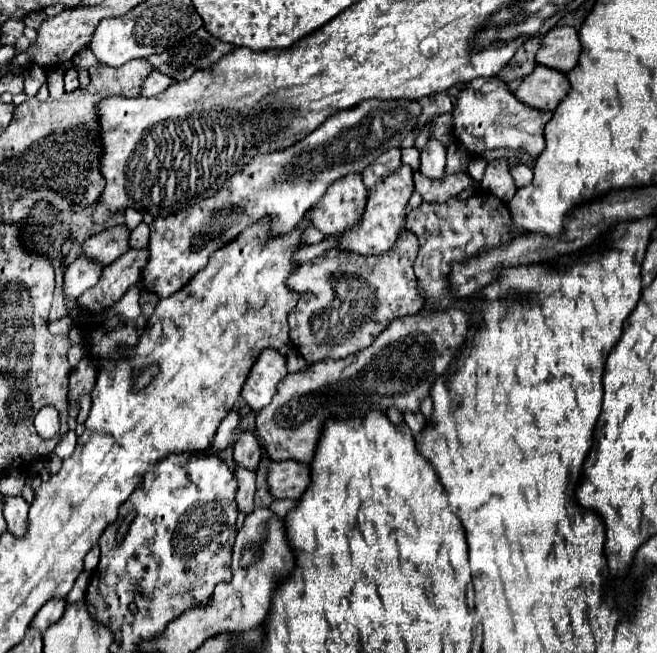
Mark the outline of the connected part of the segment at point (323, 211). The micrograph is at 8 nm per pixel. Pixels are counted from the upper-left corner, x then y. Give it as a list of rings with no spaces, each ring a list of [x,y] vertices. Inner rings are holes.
[[[359,173],[331,183],[323,199],[309,211],[309,221],[325,235],[341,235],[359,225],[367,205],[367,189]]]

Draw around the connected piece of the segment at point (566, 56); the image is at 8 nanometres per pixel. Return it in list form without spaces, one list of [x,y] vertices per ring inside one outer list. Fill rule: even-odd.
[[[569,25],[555,27],[547,35],[543,35],[543,45],[537,53],[537,63],[569,73],[577,65],[579,53],[581,53],[579,31]]]

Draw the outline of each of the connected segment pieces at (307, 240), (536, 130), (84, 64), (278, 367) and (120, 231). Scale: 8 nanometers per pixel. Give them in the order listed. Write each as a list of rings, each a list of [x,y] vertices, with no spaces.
[[[303,223],[303,245],[319,243],[319,241],[323,241],[323,239],[325,239],[325,235],[321,235],[315,227],[311,227],[311,225]]]
[[[479,77],[467,83],[467,87],[457,97],[457,107],[453,111],[453,133],[455,139],[471,153],[483,155],[491,149],[513,149],[525,151],[533,161],[545,149],[543,129],[551,119],[551,111],[529,109],[511,91],[509,85],[499,77]]]
[[[89,47],[83,49],[83,51],[79,51],[79,53],[73,57],[73,65],[75,65],[75,67],[81,67],[81,69],[89,69],[89,67],[95,65],[95,63],[99,63],[99,61],[95,61],[95,55],[91,55],[91,49],[89,49]]]
[[[263,349],[241,391],[247,405],[255,413],[269,405],[279,381],[283,381],[285,375],[287,375],[285,355],[281,355],[277,349]]]
[[[115,225],[111,229],[105,229],[83,243],[83,253],[99,261],[101,265],[109,265],[129,251],[129,233],[131,231],[127,225]]]

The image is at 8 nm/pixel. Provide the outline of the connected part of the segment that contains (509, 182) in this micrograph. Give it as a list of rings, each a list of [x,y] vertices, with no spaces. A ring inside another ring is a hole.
[[[497,159],[487,165],[481,187],[501,201],[511,201],[511,197],[517,193],[517,187],[513,183],[513,177],[509,175],[509,165],[505,159]]]

